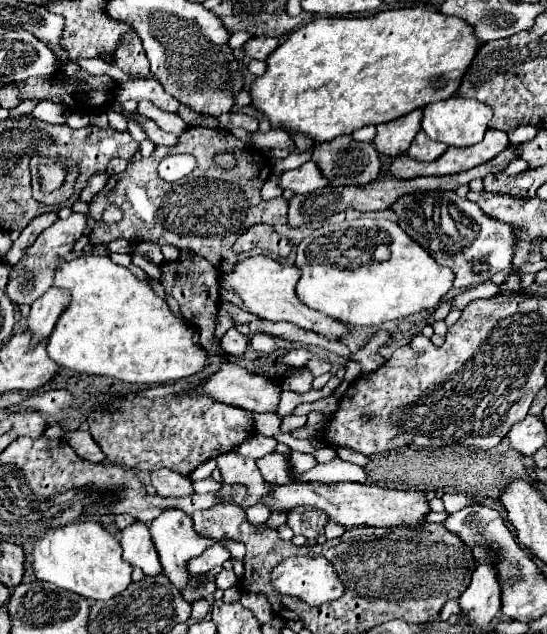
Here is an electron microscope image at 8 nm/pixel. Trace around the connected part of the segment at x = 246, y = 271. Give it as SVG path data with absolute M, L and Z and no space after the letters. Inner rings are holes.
M252 256L242 260L240 264L234 264L234 270L228 274L220 274L220 288L232 288L234 294L238 294L244 302L244 306L270 322L290 322L304 330L314 330L326 338L340 338L346 332L346 326L338 320L332 320L330 316L306 308L294 294L294 286L298 282L300 270L294 266L284 266L268 256Z

